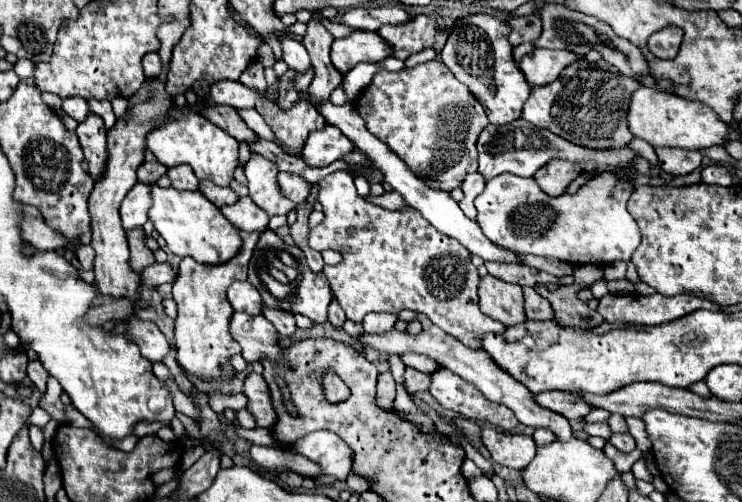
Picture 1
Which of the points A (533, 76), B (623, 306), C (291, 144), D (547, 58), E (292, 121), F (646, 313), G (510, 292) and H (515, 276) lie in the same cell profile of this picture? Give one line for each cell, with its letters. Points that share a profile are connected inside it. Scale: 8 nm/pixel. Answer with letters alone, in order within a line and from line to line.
A D
B F
C E
G
H

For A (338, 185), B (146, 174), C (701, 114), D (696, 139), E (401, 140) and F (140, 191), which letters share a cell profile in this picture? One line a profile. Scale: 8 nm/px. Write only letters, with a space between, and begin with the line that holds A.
A
B
C D
E
F

